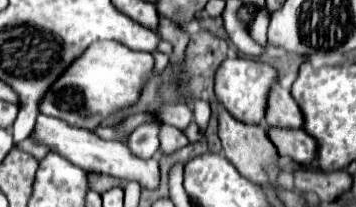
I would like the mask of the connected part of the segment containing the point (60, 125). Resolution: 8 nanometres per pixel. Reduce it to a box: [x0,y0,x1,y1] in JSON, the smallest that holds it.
[29,115,159,189]

